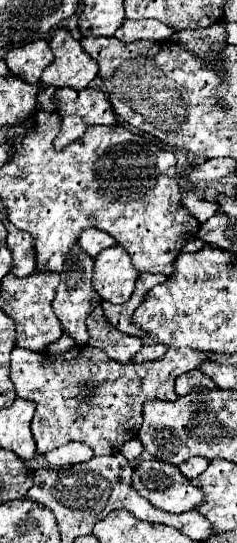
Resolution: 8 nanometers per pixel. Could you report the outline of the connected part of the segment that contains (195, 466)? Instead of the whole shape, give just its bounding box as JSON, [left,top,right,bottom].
[178,456,208,478]

